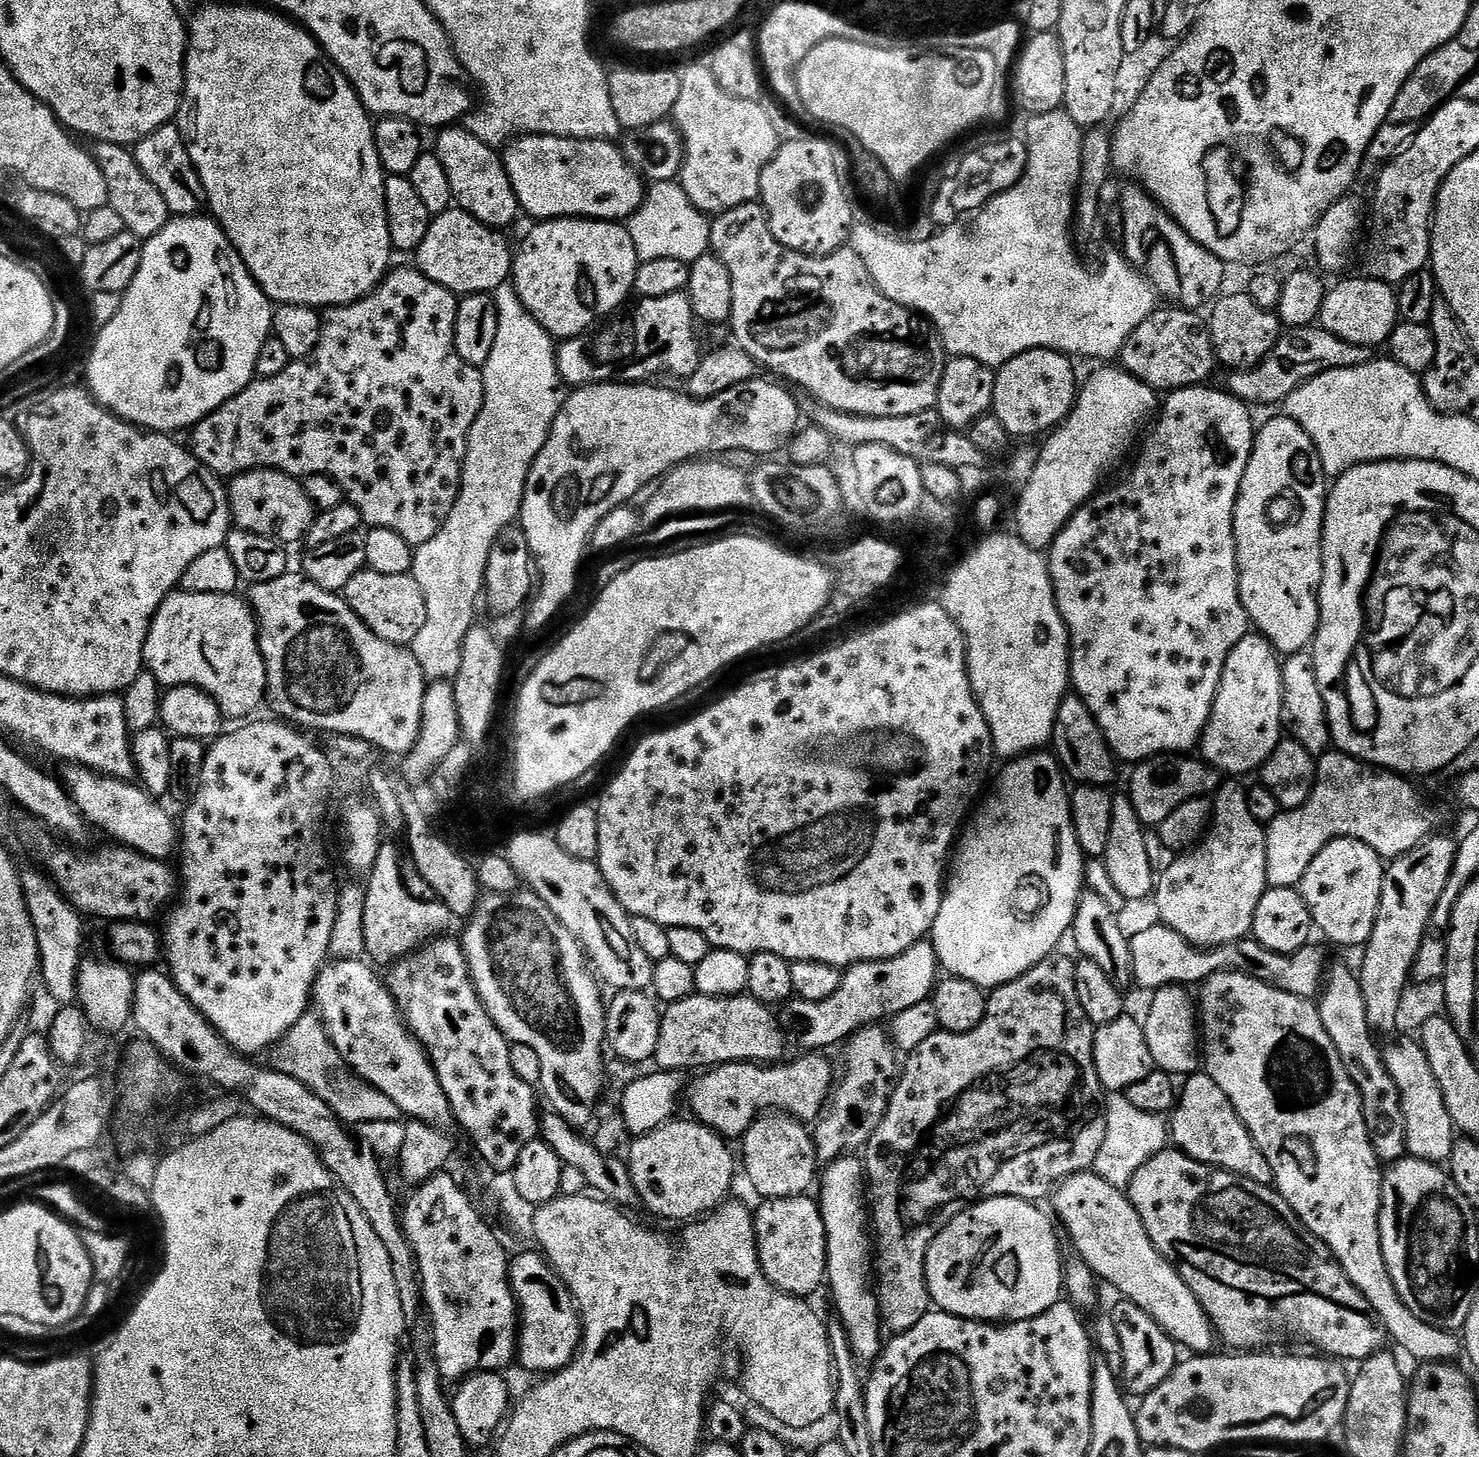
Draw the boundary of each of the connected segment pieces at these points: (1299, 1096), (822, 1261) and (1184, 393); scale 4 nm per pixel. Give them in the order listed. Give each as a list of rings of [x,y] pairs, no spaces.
[[[1216,972],[1209,980],[1205,980],[1199,989],[1200,1000],[1198,996],[1198,1024],[1202,1029],[1202,1068],[1208,1073],[1208,1076],[1218,1082],[1218,1087],[1226,1093],[1226,1098],[1234,1106],[1234,1110],[1242,1118],[1244,1125],[1250,1130],[1254,1142],[1262,1150],[1266,1162],[1270,1162],[1270,1170],[1274,1187],[1279,1192],[1280,1197],[1289,1204],[1294,1210],[1294,1214],[1309,1228],[1315,1236],[1325,1244],[1332,1252],[1332,1257],[1342,1266],[1346,1278],[1374,1306],[1374,1314],[1380,1319],[1380,1325],[1384,1327],[1387,1339],[1392,1340],[1409,1356],[1412,1360],[1420,1360],[1421,1365],[1443,1364],[1445,1362],[1455,1361],[1456,1355],[1461,1355],[1462,1340],[1457,1333],[1443,1332],[1438,1326],[1430,1326],[1430,1322],[1422,1322],[1402,1302],[1398,1290],[1394,1286],[1394,1278],[1390,1278],[1390,1270],[1384,1261],[1382,1254],[1382,1242],[1380,1241],[1380,1203],[1382,1202],[1382,1182],[1384,1181],[1384,1172],[1382,1171],[1382,1161],[1376,1156],[1374,1146],[1370,1146],[1370,1134],[1366,1134],[1366,1118],[1362,1114],[1362,1094],[1358,1094],[1358,1086],[1346,1074],[1346,1066],[1342,1066],[1342,1058],[1338,1058],[1338,1050],[1334,1050],[1334,1042],[1330,1042],[1330,1034],[1326,1034],[1326,1026],[1322,1026],[1319,1007],[1312,1000],[1303,1000],[1294,994],[1286,994],[1258,978],[1250,978],[1241,972]]]
[[[811,1195],[791,1196],[790,1198],[778,1198],[777,1200],[765,1199],[764,1204],[754,1212],[756,1221],[756,1249],[760,1265],[764,1271],[764,1277],[774,1287],[782,1292],[789,1292],[792,1296],[801,1298],[811,1297],[811,1292],[816,1292],[826,1280],[828,1271],[828,1243],[826,1242],[826,1226],[822,1222],[819,1203],[811,1200]]]
[[[1212,386],[1178,388],[1167,393],[1165,402],[1159,409],[1160,421],[1148,436],[1132,473],[1121,484],[1113,488],[1105,487],[1091,500],[1076,511],[1066,522],[1066,526],[1056,535],[1047,553],[1048,573],[1052,579],[1052,589],[1056,595],[1056,608],[1062,614],[1068,631],[1070,648],[1070,684],[1075,695],[1081,696],[1098,726],[1103,730],[1112,755],[1121,761],[1139,762],[1152,756],[1165,754],[1188,754],[1200,743],[1204,727],[1214,706],[1216,691],[1226,666],[1226,658],[1242,638],[1249,635],[1250,621],[1240,601],[1238,590],[1238,558],[1234,538],[1234,506],[1240,493],[1242,474],[1246,474],[1246,462],[1250,462],[1254,424],[1249,405],[1227,390],[1219,392]]]

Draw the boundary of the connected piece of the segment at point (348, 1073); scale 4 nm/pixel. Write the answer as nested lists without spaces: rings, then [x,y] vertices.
[[[315,1011],[305,1012],[302,1018],[298,1018],[298,1022],[294,1022],[294,1026],[284,1035],[275,1052],[275,1071],[290,1074],[298,1078],[298,1082],[314,1090],[314,1094],[318,1094],[318,1098],[322,1098],[322,1102],[326,1102],[330,1110],[334,1110],[334,1114],[343,1124],[399,1125],[405,1119],[404,1111],[390,1098],[386,1098],[382,1090],[378,1090],[373,1084],[367,1084],[349,1068],[342,1054],[338,1054],[333,1046],[326,1026]]]

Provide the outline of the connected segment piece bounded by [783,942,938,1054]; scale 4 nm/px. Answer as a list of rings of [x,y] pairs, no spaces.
[[[921,942],[889,960],[852,965],[844,972],[838,990],[834,990],[830,998],[822,998],[822,1002],[806,1002],[799,998],[787,1001],[783,1019],[804,1020],[804,1044],[808,1047],[805,1049],[820,1054],[828,1050],[824,1048],[843,1045],[859,1028],[891,1021],[910,1006],[927,1001],[938,983],[936,972],[938,961],[934,946]]]

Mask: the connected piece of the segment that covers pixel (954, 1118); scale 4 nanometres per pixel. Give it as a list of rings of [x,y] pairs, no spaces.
[[[1053,954],[1048,956],[1042,962],[1038,962],[1038,966],[1034,966],[1030,970],[1026,970],[1026,974],[1022,974],[1018,978],[1014,978],[1010,982],[1006,982],[1001,988],[991,989],[988,996],[988,1005],[986,1006],[986,1014],[982,1018],[982,1022],[978,1022],[978,1026],[974,1026],[974,1030],[969,1032],[945,1032],[937,1030],[930,1034],[928,1038],[920,1046],[912,1052],[907,1053],[906,1061],[902,1064],[902,1071],[899,1073],[898,1079],[895,1081],[892,1096],[888,1099],[888,1113],[882,1118],[882,1122],[878,1126],[878,1130],[874,1130],[874,1134],[862,1152],[864,1161],[864,1171],[866,1173],[867,1183],[870,1185],[870,1224],[874,1229],[874,1287],[876,1296],[880,1300],[880,1316],[881,1323],[885,1329],[893,1335],[900,1335],[906,1330],[913,1329],[925,1317],[927,1312],[933,1311],[934,1305],[930,1298],[930,1290],[926,1286],[926,1254],[929,1246],[934,1242],[934,1238],[938,1238],[940,1231],[948,1225],[949,1220],[953,1220],[956,1215],[964,1211],[966,1208],[972,1207],[973,1204],[979,1204],[982,1200],[993,1200],[999,1196],[1009,1196],[1010,1198],[1018,1198],[1019,1200],[1031,1200],[1033,1202],[1044,1202],[1049,1199],[1059,1188],[1060,1183],[1066,1178],[1070,1178],[1079,1172],[1089,1171],[1095,1165],[1098,1158],[1098,1150],[1102,1150],[1102,1142],[1106,1139],[1106,1114],[1104,1113],[1104,1102],[1106,1099],[1106,1089],[1100,1085],[1098,1078],[1098,1070],[1094,1066],[1094,1038],[1096,1037],[1096,1028],[1090,1022],[1090,1018],[1086,1018],[1086,1010],[1082,1010],[1082,1002],[1078,1002],[1078,986],[1076,985],[1076,960],[1073,957],[1060,956],[1061,954]]]

